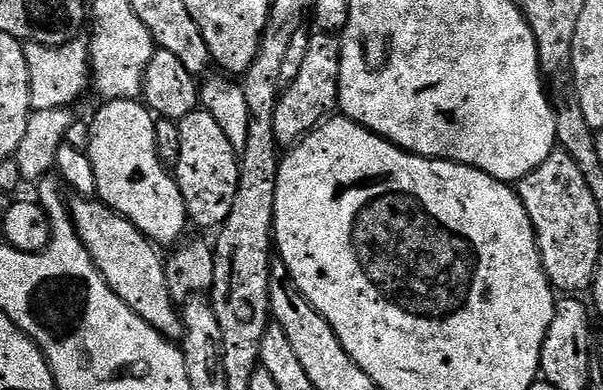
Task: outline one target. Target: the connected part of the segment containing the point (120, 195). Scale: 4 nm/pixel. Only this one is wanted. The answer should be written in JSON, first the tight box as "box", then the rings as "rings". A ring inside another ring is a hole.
{"box":[87,99,190,244],"rings":[[[110,99],[103,106],[104,108],[90,119],[92,136],[87,149],[94,177],[98,180],[96,195],[99,202],[129,219],[153,243],[179,244],[185,234],[184,226],[189,226],[190,220],[186,205],[182,201],[182,193],[176,184],[175,174],[160,160],[156,148],[156,119],[143,102],[135,99]]]}

